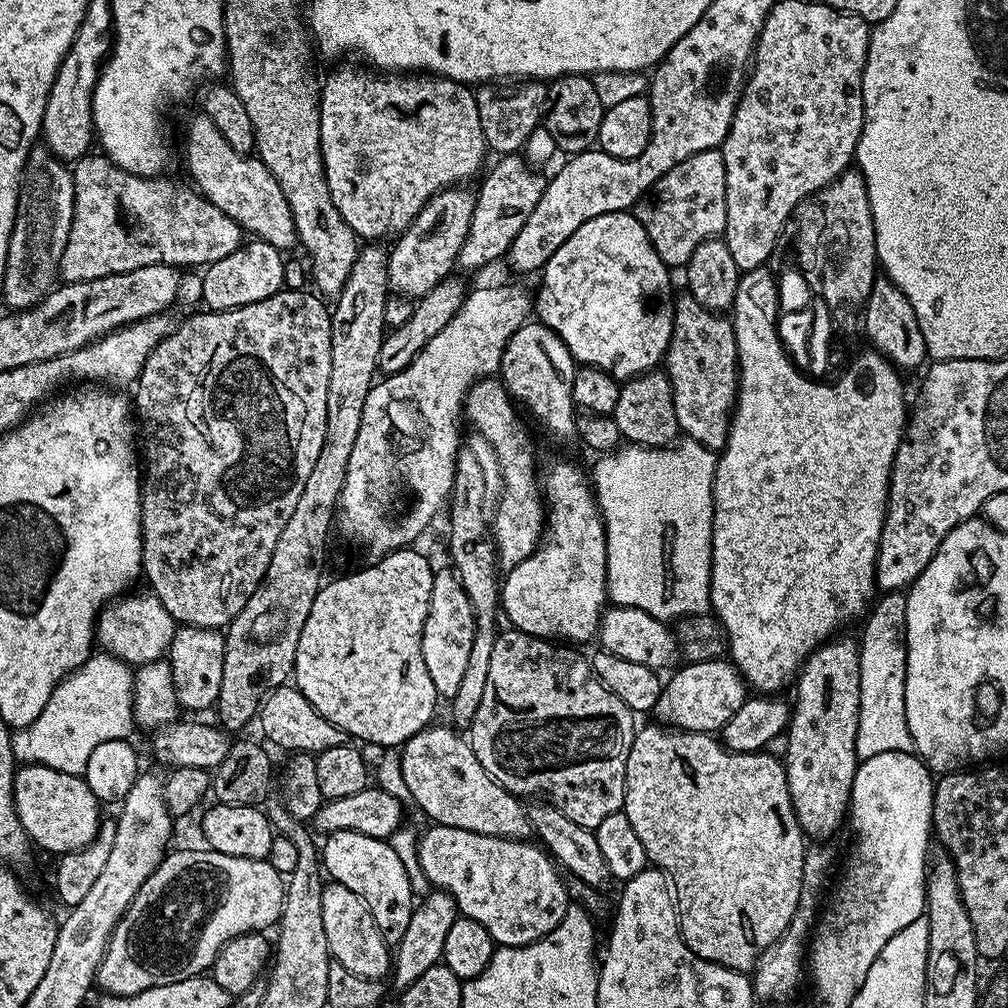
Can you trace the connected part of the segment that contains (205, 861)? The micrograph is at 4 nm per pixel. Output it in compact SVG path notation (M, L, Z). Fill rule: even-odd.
M180 848L177 852L175 850L169 851L165 855L164 861L154 870L154 874L150 874L150 878L146 878L146 882L142 882L138 894L134 894L134 902L130 902L126 914L113 930L112 937L108 940L106 954L102 958L99 970L96 972L95 983L99 987L101 984L105 988L103 991L107 995L133 996L134 994L142 994L142 990L150 990L154 986L170 986L170 982L182 982L186 978L205 975L211 969L213 962L216 961L217 954L220 953L222 946L228 940L233 940L234 937L241 936L247 932L264 932L268 930L271 924L273 927L279 921L280 911L284 905L286 880L285 877L278 874L278 870L274 870L274 866L270 866L270 862L267 859L234 858L230 854L222 854L211 850L203 851L199 852L196 848Z

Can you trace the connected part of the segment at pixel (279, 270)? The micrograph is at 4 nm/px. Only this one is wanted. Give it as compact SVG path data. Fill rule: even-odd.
M253 239L240 245L234 253L219 259L205 267L201 275L203 280L203 305L213 312L224 312L226 309L236 309L252 305L264 298L273 296L283 289L285 280L285 257L274 246L265 240Z

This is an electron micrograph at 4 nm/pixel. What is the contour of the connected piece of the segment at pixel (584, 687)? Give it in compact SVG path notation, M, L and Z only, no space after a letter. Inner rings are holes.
M515 630L501 631L494 642L494 650L490 654L490 671L486 674L486 690L482 690L482 702L478 702L478 710L474 718L470 721L472 736L470 743L478 762L493 778L517 798L524 796L536 796L532 798L547 798L551 804L570 822L578 822L578 826L595 829L598 825L610 818L610 814L621 811L624 807L624 783L626 782L626 758L630 758L630 746L634 742L638 731L638 724L635 724L634 714L624 705L622 698L618 698L611 690L600 681L596 673L593 672L589 657L583 656L580 652L575 652L575 647L561 646L551 640L544 640L540 636L531 636L525 632Z

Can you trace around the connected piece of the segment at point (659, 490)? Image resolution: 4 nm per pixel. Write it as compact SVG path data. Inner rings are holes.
M684 438L666 448L644 448L640 444L628 444L613 451L605 452L596 464L594 491L596 503L604 515L604 533L606 534L606 574L608 575L607 599L613 605L622 608L646 610L646 614L657 616L665 622L675 621L681 616L699 616L710 608L710 578L712 577L712 491L716 473L717 453L706 446Z

